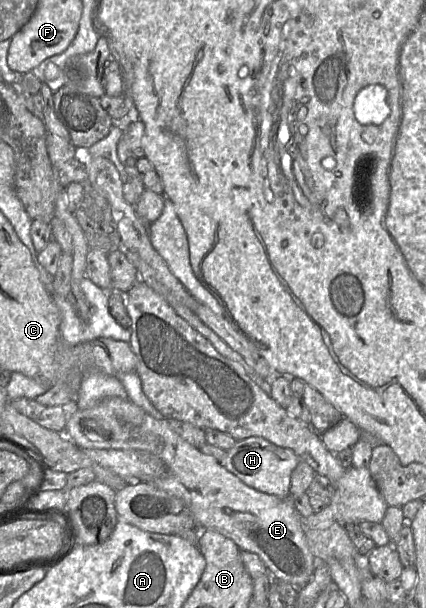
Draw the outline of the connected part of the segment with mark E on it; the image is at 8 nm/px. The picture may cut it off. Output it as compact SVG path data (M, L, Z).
M109 397L93 407L77 408L70 415L64 434L81 449L138 449L158 456L166 465L166 472L158 479L148 482L180 498L190 510L197 528L215 530L234 541L240 550L257 554L274 580L285 581L299 588L312 578L317 559L308 546L300 514L293 502L293 497L308 491L316 475L314 469L305 461L299 461L291 474L289 497L280 498L260 492L243 483L213 456L204 454L199 448L185 441L166 421L156 419L129 398Z

